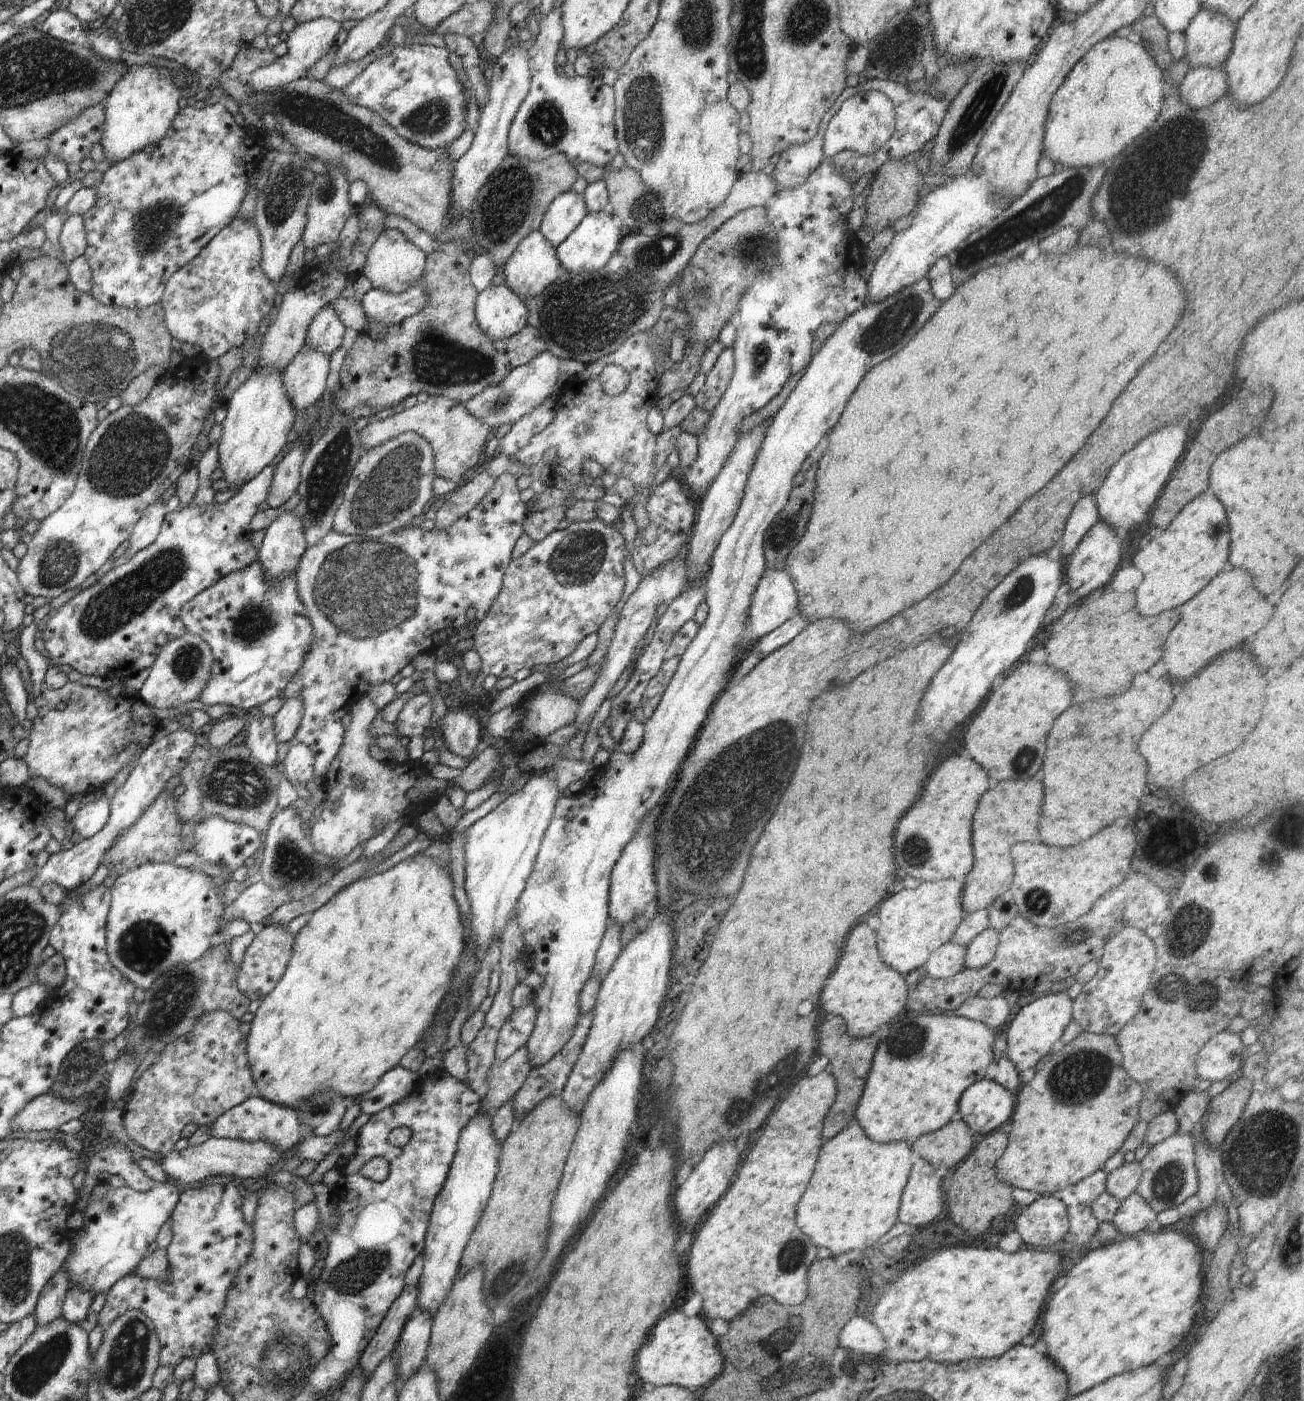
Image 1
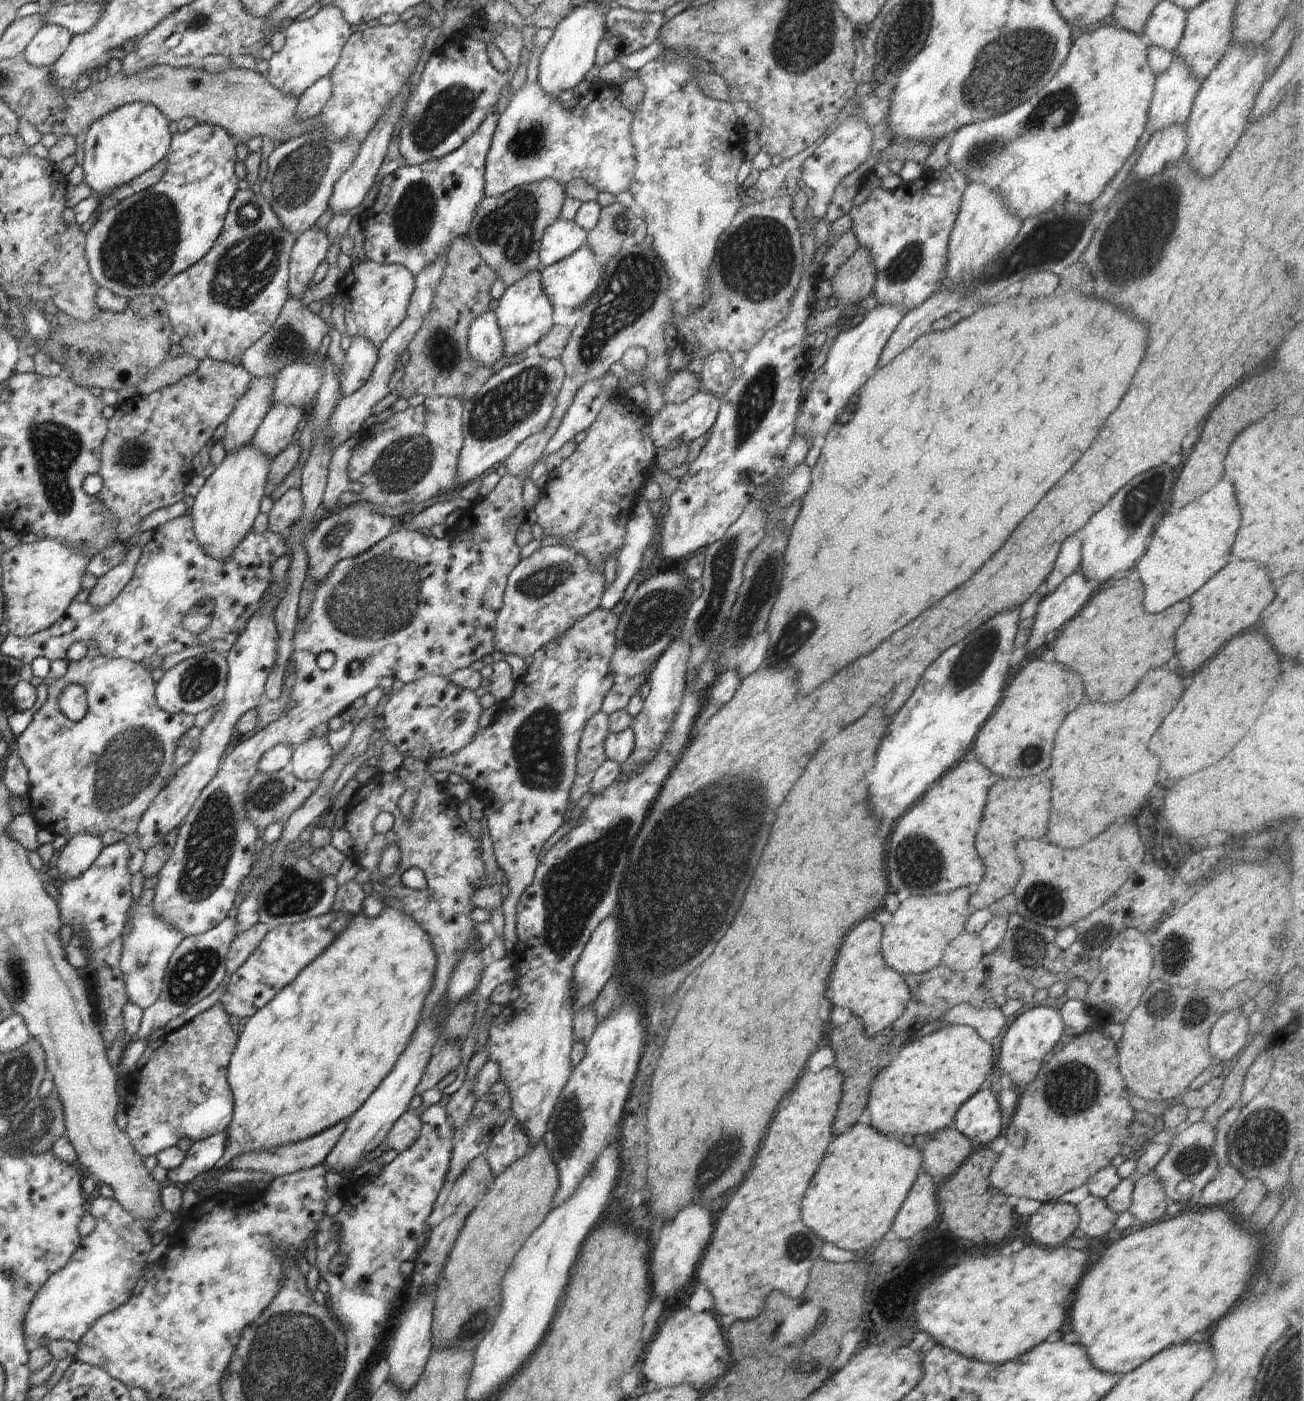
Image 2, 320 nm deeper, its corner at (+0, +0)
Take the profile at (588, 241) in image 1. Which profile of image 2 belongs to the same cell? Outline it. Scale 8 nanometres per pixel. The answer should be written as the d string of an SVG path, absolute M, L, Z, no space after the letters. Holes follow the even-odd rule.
M586 244L580 246L575 254L570 254L564 260L548 267L542 267L542 287L552 307L581 308L594 293L594 290L601 285L602 267L602 260L597 258Z

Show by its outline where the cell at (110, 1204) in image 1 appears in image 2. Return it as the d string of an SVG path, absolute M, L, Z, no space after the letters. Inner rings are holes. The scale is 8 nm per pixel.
M102 1196L90 1203L89 1214L94 1218L92 1234L81 1238L70 1262L46 1280L30 1304L30 1309L24 1318L24 1342L29 1352L38 1346L47 1346L48 1340L69 1340L80 1343L88 1328L100 1316L116 1310L128 1301L138 1280L144 1275L146 1260L153 1248L151 1242L153 1233L150 1232L153 1221L134 1219L132 1212L124 1210L115 1199Z

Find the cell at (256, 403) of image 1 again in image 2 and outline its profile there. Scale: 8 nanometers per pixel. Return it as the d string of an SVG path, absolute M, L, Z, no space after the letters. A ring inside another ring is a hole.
M250 442L248 446L240 446L240 450L226 452L222 464L216 466L212 475L206 479L206 484L195 497L191 514L196 540L212 558L228 558L238 542L242 542L244 534L253 528L255 518L260 513L260 502L265 496L270 464L272 462L268 454Z

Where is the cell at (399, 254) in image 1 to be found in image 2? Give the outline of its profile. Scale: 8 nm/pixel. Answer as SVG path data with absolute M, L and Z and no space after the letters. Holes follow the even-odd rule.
M365 260L359 265L353 264L344 280L343 305L350 320L345 335L354 338L362 334L380 349L380 344L384 344L384 340L406 317L406 310L415 288L414 274L398 264L378 264Z

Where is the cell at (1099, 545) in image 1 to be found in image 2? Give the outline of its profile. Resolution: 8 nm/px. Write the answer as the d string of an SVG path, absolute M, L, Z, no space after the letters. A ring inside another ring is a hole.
M1078 568L1074 570L1054 592L1048 593L1044 600L1041 601L1040 607L1036 612L1032 626L1032 634L1030 634L1028 644L1026 644L1026 653L1031 653L1037 648L1040 648L1040 646L1050 643L1051 637L1058 634L1061 629L1080 612L1086 605L1086 602L1088 602L1088 598L1091 598L1097 589L1099 589L1098 580L1096 580L1096 578L1088 578L1088 576L1084 574L1084 570Z

